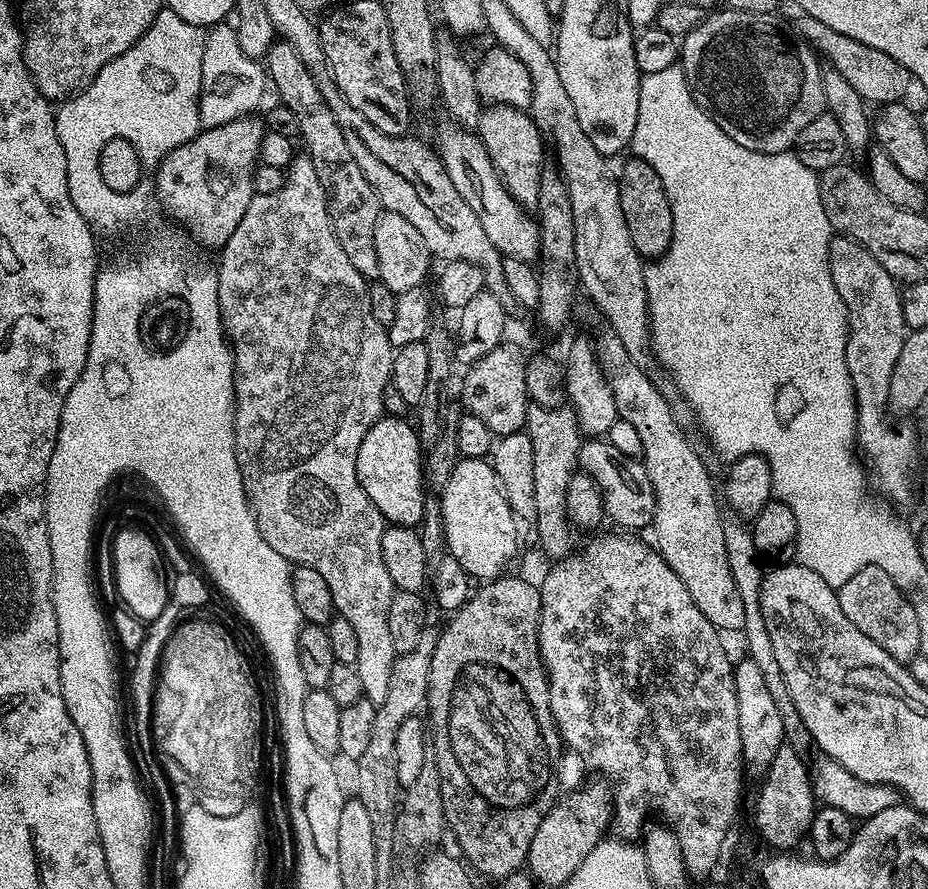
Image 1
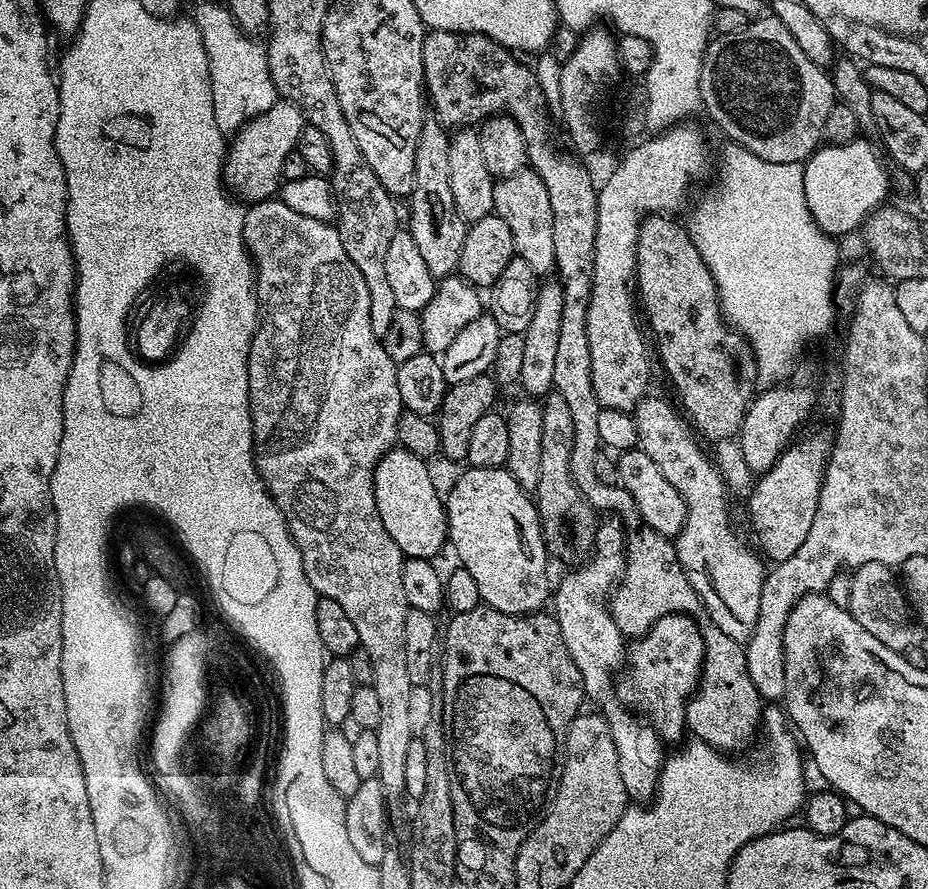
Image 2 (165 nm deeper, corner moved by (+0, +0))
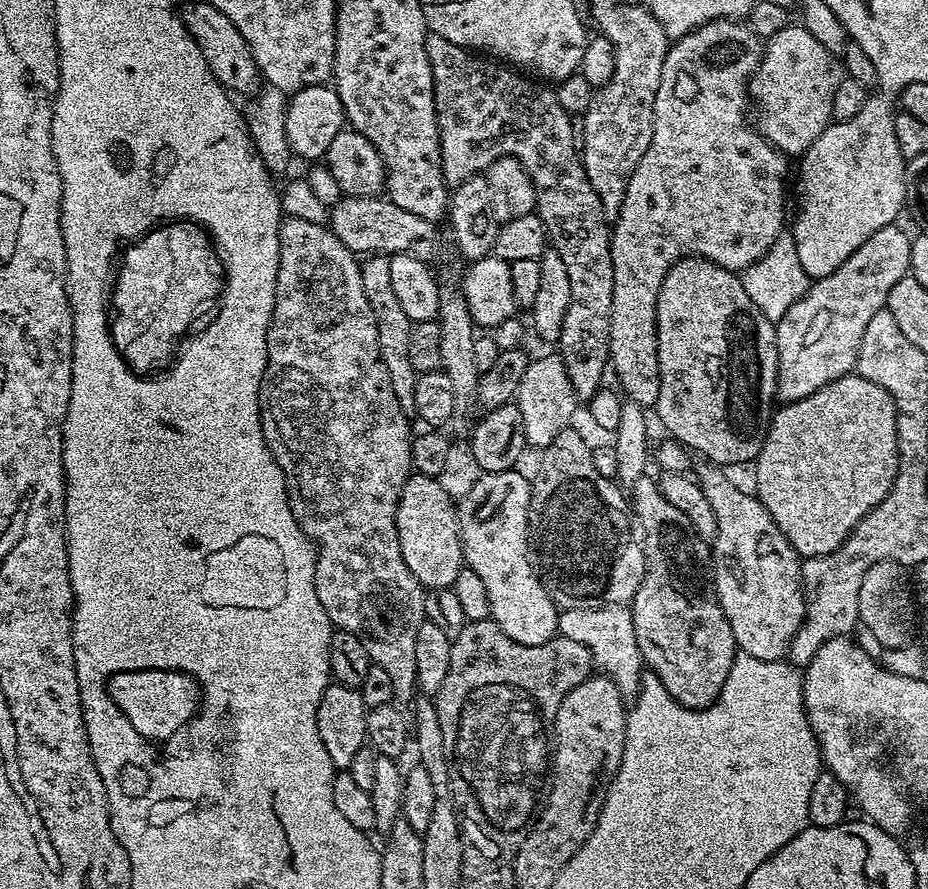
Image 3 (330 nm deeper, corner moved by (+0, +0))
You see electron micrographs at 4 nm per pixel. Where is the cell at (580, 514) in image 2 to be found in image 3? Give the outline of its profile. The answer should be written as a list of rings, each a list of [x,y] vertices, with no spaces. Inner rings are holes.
[[[569,426],[562,429],[554,438],[554,442],[550,442],[550,446],[539,453],[540,469],[537,470],[536,477],[533,475],[530,480],[532,493],[530,494],[530,506],[528,507],[528,538],[531,551],[534,553],[534,564],[538,569],[540,581],[544,584],[544,589],[550,594],[550,598],[555,602],[557,609],[624,606],[634,598],[634,594],[644,577],[644,544],[634,527],[630,500],[628,504],[627,498],[620,493],[621,485],[615,479],[608,479],[599,473],[598,467],[594,466],[594,458],[592,457],[593,445],[591,443],[587,444],[584,441],[583,434],[575,432],[574,428]]]

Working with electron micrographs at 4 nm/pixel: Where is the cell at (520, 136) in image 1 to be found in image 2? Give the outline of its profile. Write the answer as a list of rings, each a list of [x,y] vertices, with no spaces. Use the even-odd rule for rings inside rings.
[[[531,170],[497,179],[494,183],[494,212],[502,218],[502,222],[506,222],[506,226],[510,226],[516,255],[530,266],[530,270],[534,270],[536,276],[547,277],[555,269],[556,259],[554,214],[550,210],[550,194],[546,194],[546,182],[542,182],[542,178]]]

